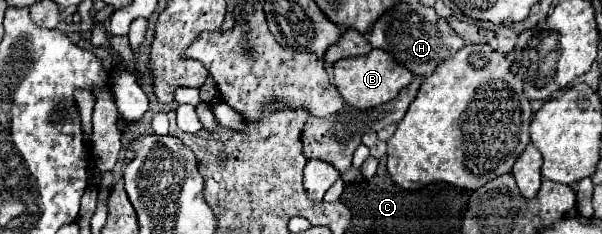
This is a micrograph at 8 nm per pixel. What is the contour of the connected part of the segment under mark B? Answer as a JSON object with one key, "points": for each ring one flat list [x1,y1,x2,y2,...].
{"points":[[372,49,364,57,346,57,334,63,336,89,340,91,342,99,356,109,370,109,388,103,400,93,400,89,404,89,412,81,412,77,414,75,408,69,404,69,404,65,400,65,394,57,390,57,390,53,382,49]]}

